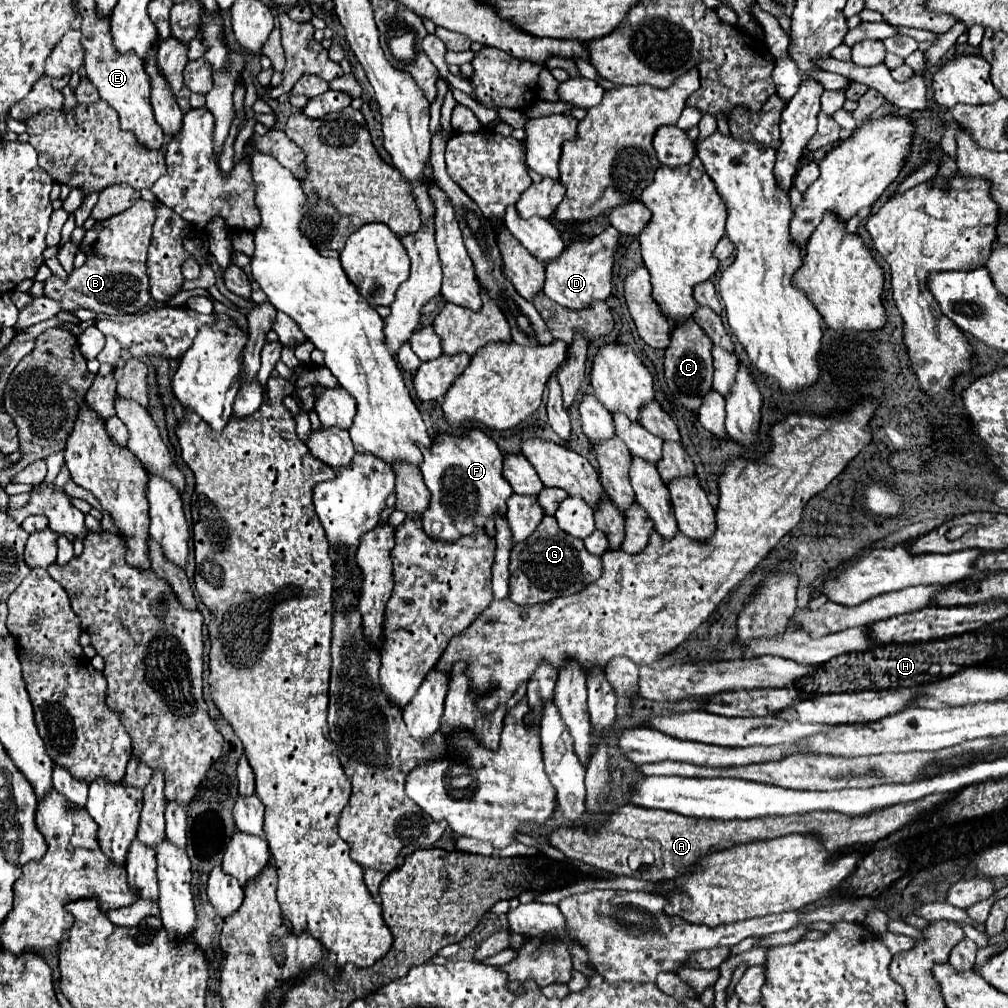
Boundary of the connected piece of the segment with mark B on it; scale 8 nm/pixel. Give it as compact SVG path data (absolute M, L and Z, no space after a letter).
M140 199L128 211L96 223L92 231L86 231L80 245L80 249L88 255L86 263L80 269L74 269L68 281L58 279L56 275L48 277L44 295L60 301L62 309L70 313L74 313L78 307L104 313L106 317L118 317L122 313L140 311L150 301L146 257L152 239L154 219L156 207Z

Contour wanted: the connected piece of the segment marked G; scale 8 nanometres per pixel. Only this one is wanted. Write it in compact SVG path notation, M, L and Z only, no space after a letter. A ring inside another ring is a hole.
M544 517L536 531L510 555L510 599L518 605L546 603L560 595L574 595L594 583L602 573L602 559L590 555L580 539L566 535L554 517Z

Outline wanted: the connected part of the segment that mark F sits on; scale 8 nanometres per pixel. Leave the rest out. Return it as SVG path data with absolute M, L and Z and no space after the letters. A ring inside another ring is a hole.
M470 429L462 437L436 437L432 449L424 449L422 453L424 461L420 471L432 493L430 507L422 515L422 525L430 539L454 543L476 529L484 529L488 519L506 517L506 499L512 495L512 487L502 475L504 455L494 439L480 429ZM446 483L452 485L446 489Z

